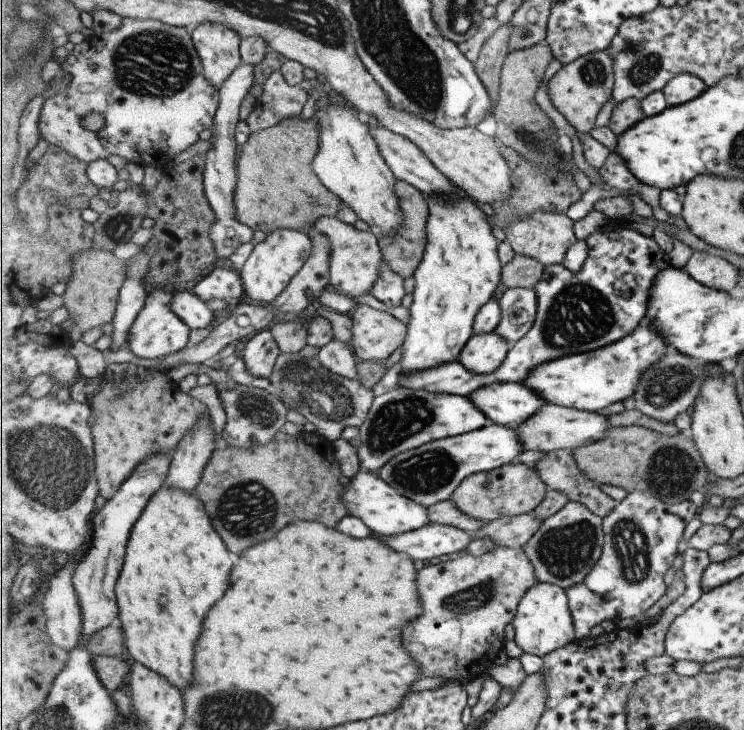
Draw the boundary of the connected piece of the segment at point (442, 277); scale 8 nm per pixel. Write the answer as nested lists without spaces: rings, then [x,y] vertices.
[[[467,196],[463,201],[450,197],[427,200],[430,209],[428,244],[422,264],[414,275],[416,286],[413,293],[413,304],[409,308],[408,330],[402,345],[399,376],[421,373],[428,369],[437,369],[448,363],[458,362],[466,345],[475,336],[474,326],[479,312],[495,296],[497,286],[499,282],[502,282],[503,265],[499,260],[499,252],[497,252],[497,245],[500,242],[493,234],[493,226],[489,226],[485,214],[471,202],[471,198]]]

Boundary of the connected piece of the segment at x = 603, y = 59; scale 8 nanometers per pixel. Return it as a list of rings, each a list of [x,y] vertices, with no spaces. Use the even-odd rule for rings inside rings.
[[[598,51],[563,65],[554,74],[547,87],[553,106],[563,115],[568,125],[575,132],[589,135],[595,129],[601,108],[612,98],[615,84],[614,59],[607,51]]]

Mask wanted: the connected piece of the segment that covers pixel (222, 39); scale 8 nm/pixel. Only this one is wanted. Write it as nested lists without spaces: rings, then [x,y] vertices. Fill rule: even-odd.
[[[204,23],[192,34],[195,49],[203,66],[205,79],[217,90],[243,64],[239,37],[223,24]]]

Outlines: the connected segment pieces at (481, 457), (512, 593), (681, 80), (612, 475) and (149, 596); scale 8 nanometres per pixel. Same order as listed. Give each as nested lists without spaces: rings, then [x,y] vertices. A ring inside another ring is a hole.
[[[492,423],[480,430],[463,435],[429,442],[417,449],[399,454],[380,471],[379,476],[391,487],[427,508],[450,500],[465,478],[493,471],[507,464],[516,463],[526,451],[517,429]]]
[[[498,547],[485,555],[464,552],[455,560],[433,561],[432,565],[423,568],[418,577],[418,588],[427,614],[423,614],[419,622],[411,622],[411,626],[407,626],[407,634],[403,634],[407,650],[423,662],[420,668],[422,678],[441,676],[449,681],[465,683],[486,677],[487,671],[497,664],[497,654],[506,649],[505,628],[515,621],[520,602],[539,582],[534,564],[523,547]]]
[[[685,72],[674,77],[663,91],[668,107],[686,104],[698,98],[708,87],[697,75]]]
[[[640,425],[615,427],[606,433],[604,440],[580,447],[573,451],[581,471],[595,482],[603,485],[621,487],[628,493],[645,491],[646,494],[659,498],[663,503],[675,504],[690,501],[695,492],[704,491],[708,486],[709,470],[703,461],[696,443],[690,434],[679,432],[677,435],[665,435],[654,429]]]
[[[162,487],[153,496],[153,500],[149,502],[147,508],[145,508],[142,518],[139,518],[139,526],[135,530],[135,534],[131,534],[131,540],[129,550],[127,550],[127,566],[123,568],[122,576],[118,581],[118,606],[121,610],[120,620],[121,624],[126,631],[126,648],[127,656],[132,662],[142,663],[143,666],[149,668],[156,674],[163,675],[166,680],[182,693],[185,693],[190,687],[196,684],[196,647],[198,646],[199,638],[203,634],[203,622],[211,610],[213,604],[217,604],[225,592],[229,590],[231,586],[231,572],[233,572],[233,558],[231,558],[231,552],[229,548],[225,546],[223,538],[215,532],[213,524],[211,524],[211,518],[206,512],[206,507],[203,502],[198,498],[197,494],[191,495],[178,489],[167,489]]]

